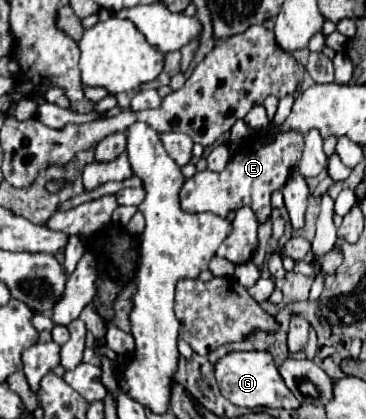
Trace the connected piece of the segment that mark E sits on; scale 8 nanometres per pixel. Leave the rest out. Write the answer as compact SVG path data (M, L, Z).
M297 131L277 133L273 143L267 147L261 145L261 137L253 137L247 143L239 145L239 153L227 163L221 173L201 171L195 173L193 179L187 179L181 189L181 207L189 213L211 211L219 217L227 217L231 209L239 209L249 205L259 221L265 221L271 215L271 193L281 189L289 179L291 169L299 163L303 151L303 135Z

